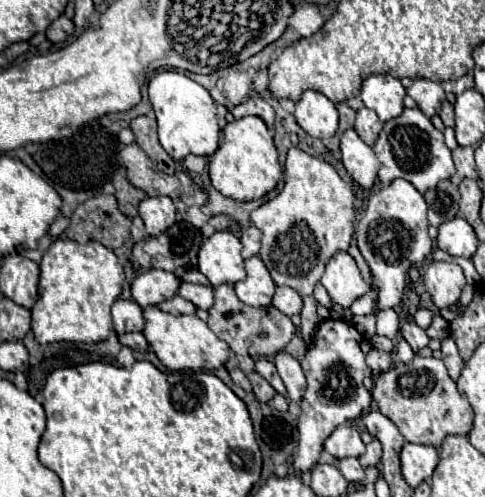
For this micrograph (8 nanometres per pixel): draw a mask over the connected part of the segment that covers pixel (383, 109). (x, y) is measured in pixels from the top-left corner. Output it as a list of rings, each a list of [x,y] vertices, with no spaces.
[[[370,75],[364,79],[362,91],[360,91],[364,105],[376,111],[382,123],[402,113],[404,95],[406,95],[406,89],[402,87],[400,79],[392,75]]]

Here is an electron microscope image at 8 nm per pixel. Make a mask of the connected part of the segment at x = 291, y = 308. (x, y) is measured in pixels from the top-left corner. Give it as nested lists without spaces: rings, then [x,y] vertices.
[[[276,287],[274,299],[272,299],[272,307],[276,307],[282,313],[286,313],[288,317],[292,317],[292,315],[300,313],[302,297],[290,287]]]

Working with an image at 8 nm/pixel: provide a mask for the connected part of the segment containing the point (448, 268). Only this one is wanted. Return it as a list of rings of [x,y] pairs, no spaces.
[[[432,261],[422,275],[426,291],[432,295],[438,309],[450,309],[458,303],[462,287],[466,285],[464,271],[456,263]]]

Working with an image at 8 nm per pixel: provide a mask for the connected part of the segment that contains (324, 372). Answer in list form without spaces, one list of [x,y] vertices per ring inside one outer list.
[[[326,319],[318,325],[314,343],[308,347],[306,357],[302,359],[302,369],[308,381],[304,397],[300,401],[300,417],[298,417],[298,451],[294,455],[294,471],[306,473],[310,471],[322,453],[322,445],[326,437],[344,421],[360,417],[372,403],[370,391],[362,385],[362,379],[368,377],[372,371],[364,363],[370,351],[370,341],[364,339],[352,323],[342,319]]]

